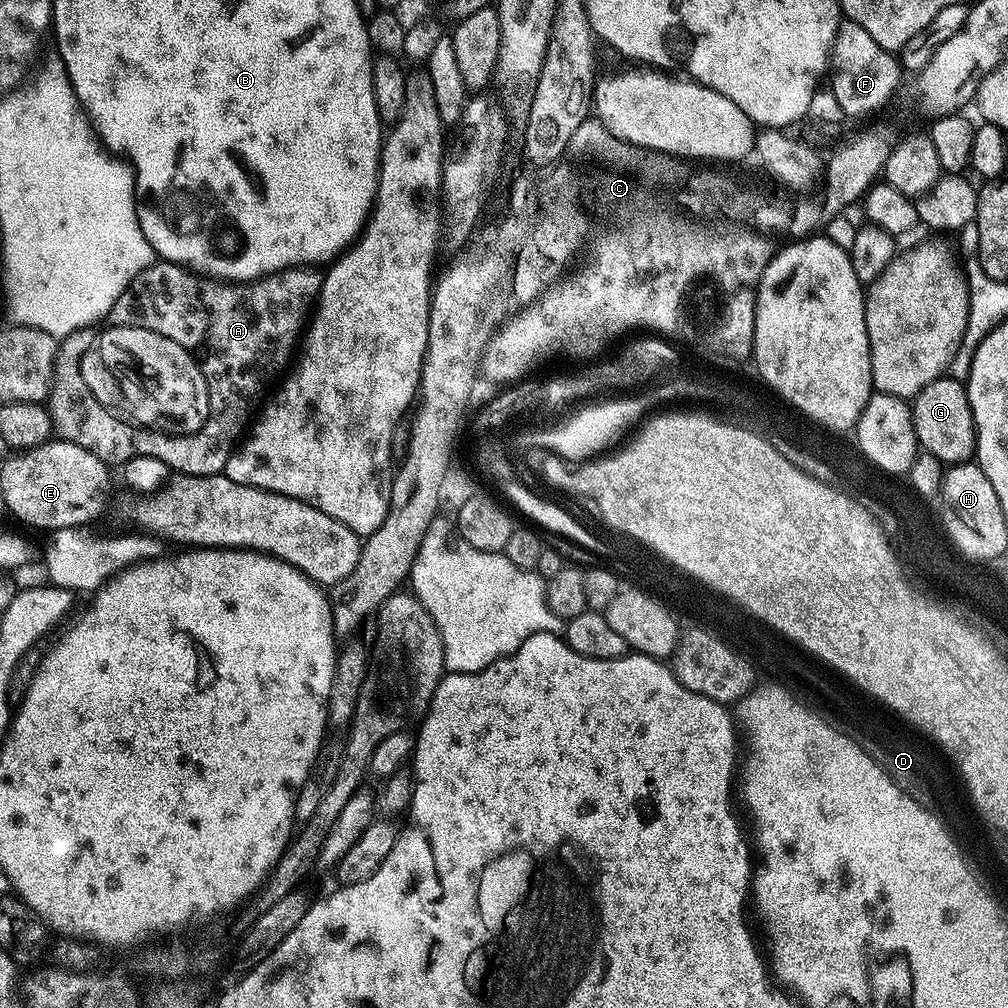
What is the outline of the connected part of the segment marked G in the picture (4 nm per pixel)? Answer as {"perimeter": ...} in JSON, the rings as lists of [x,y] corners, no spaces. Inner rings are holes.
{"perimeter":[[[941,378],[930,382],[910,404],[916,440],[925,452],[934,454],[946,466],[963,464],[973,459],[976,450],[976,423],[970,410],[968,389],[961,381]]]}

